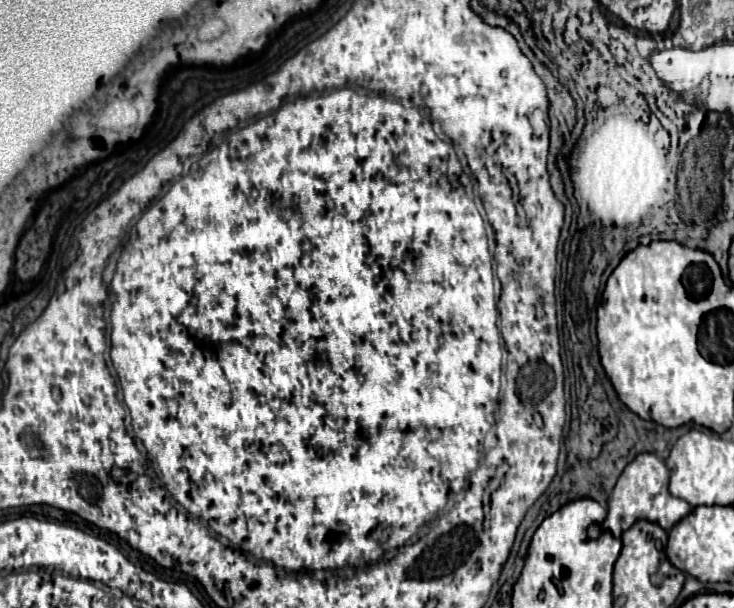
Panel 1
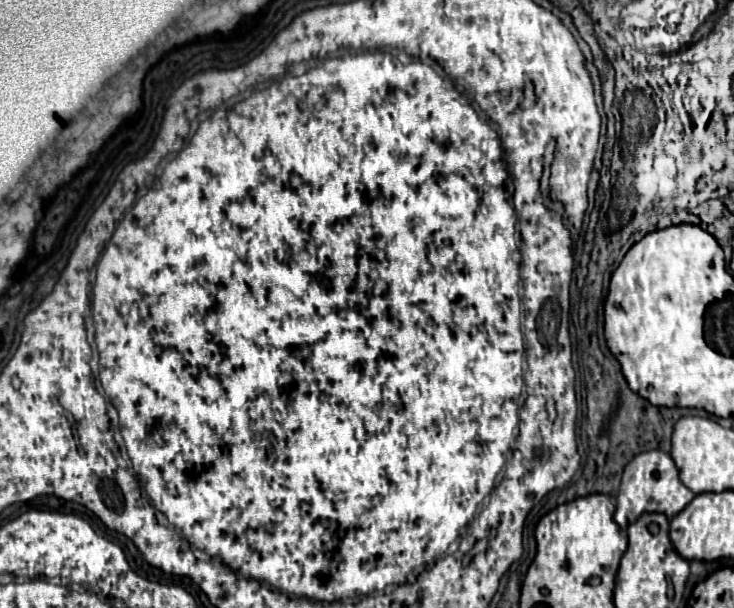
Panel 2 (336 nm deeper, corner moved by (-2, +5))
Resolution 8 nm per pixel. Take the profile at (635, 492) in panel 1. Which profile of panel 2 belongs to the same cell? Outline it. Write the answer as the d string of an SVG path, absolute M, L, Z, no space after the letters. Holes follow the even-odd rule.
M644 451L636 455L622 473L622 485L616 497L616 521L620 525L634 523L642 513L666 513L666 517L674 517L682 507L686 507L694 499L694 493L680 483L678 469L672 457L664 451Z

